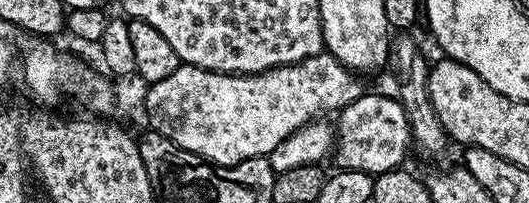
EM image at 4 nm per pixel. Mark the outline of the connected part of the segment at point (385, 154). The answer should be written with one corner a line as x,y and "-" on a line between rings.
365,93
353,105
342,108
338,112
339,124
333,127
333,160
334,166
341,171
360,171
369,176
383,175
386,171
394,171
407,155
407,146
412,146
411,126
407,124
405,109
399,104
398,98
387,95
371,95

